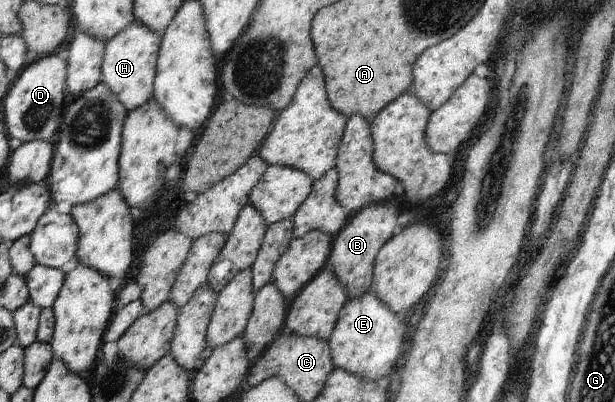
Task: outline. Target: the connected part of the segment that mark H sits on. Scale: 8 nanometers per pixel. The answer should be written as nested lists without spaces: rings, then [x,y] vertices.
[[[137,19],[121,34],[117,34],[106,43],[106,54],[102,65],[103,82],[111,86],[129,112],[138,110],[154,98],[154,81],[158,73],[161,47],[162,36]]]

